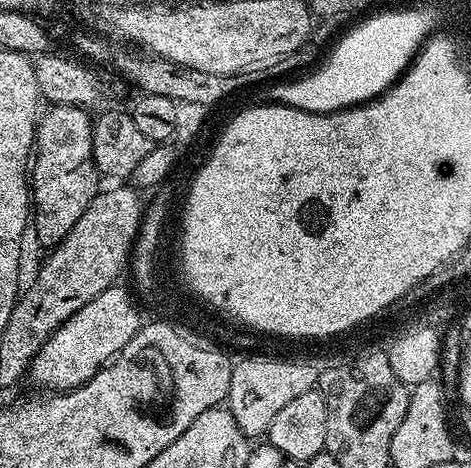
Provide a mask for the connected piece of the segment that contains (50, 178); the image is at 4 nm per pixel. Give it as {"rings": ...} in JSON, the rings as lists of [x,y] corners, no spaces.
{"rings":[[[50,105],[49,111],[40,115],[35,139],[35,157],[31,162],[31,218],[37,229],[42,247],[52,248],[60,244],[75,228],[79,216],[87,212],[87,204],[99,193],[99,171],[93,159],[93,124],[90,111],[83,107]]]}

